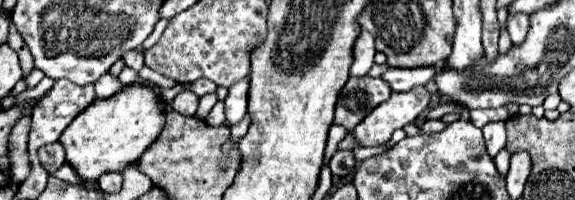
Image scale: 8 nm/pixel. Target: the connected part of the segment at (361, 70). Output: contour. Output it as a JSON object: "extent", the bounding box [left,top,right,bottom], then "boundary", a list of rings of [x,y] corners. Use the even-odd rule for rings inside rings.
{"extent":[351,29,375,77],"boundary":[[[361,29],[359,37],[355,39],[355,45],[353,45],[351,75],[365,77],[373,65],[373,57],[375,57],[375,39],[373,39],[373,35],[369,35],[369,31]]]}

